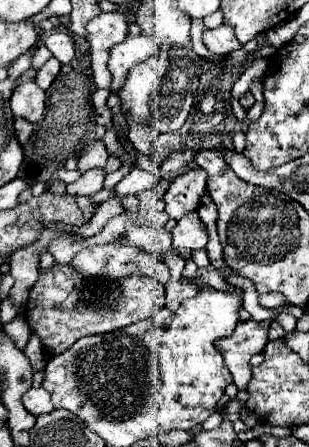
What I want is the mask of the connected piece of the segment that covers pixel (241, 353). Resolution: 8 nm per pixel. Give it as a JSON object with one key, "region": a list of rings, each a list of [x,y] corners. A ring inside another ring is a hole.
{"region":[[[271,320],[255,322],[239,322],[235,332],[221,342],[217,342],[219,348],[223,348],[225,364],[229,366],[229,372],[233,374],[233,382],[239,390],[245,390],[251,380],[251,356],[263,352],[265,344],[269,342],[267,330],[271,326]]]}

